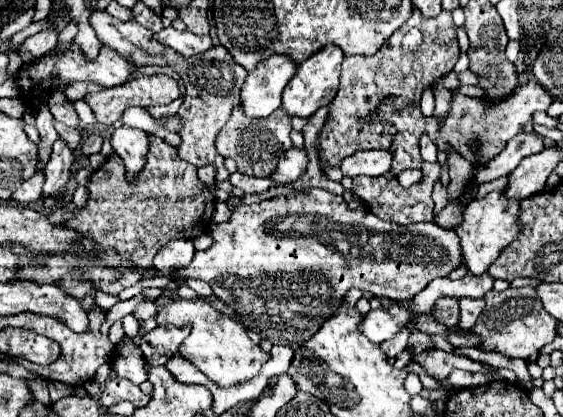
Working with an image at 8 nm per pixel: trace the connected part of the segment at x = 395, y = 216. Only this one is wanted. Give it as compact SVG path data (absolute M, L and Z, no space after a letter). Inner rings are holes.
M424 163L422 165L422 181L414 183L412 187L404 189L398 179L392 173L380 175L380 177L356 177L352 191L366 203L366 207L380 219L400 223L400 225L412 225L412 223L422 223L422 221L434 221L432 209L432 185L440 177L440 165L438 163Z

